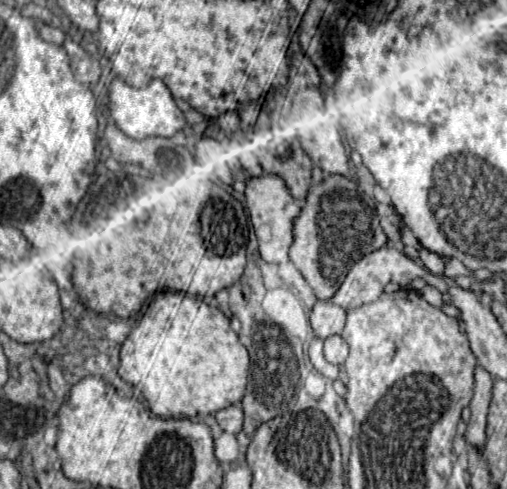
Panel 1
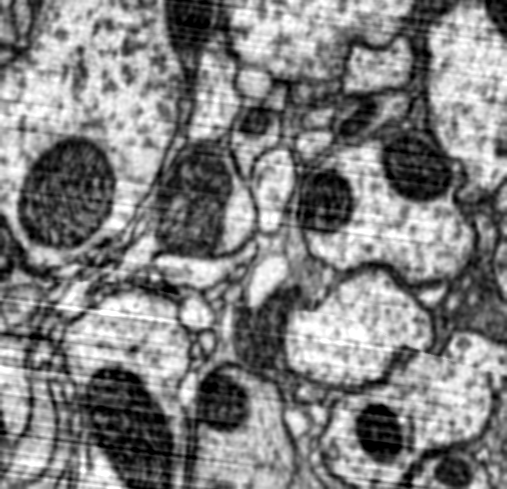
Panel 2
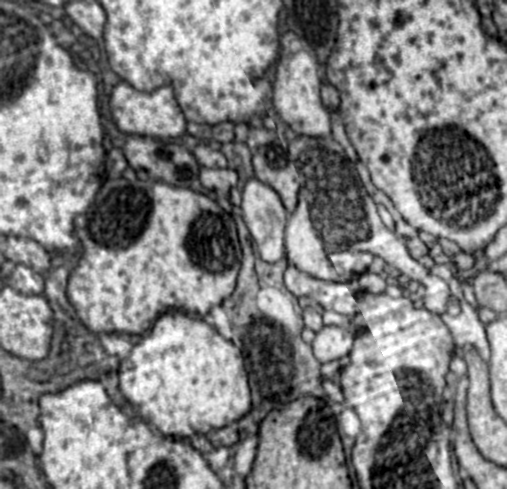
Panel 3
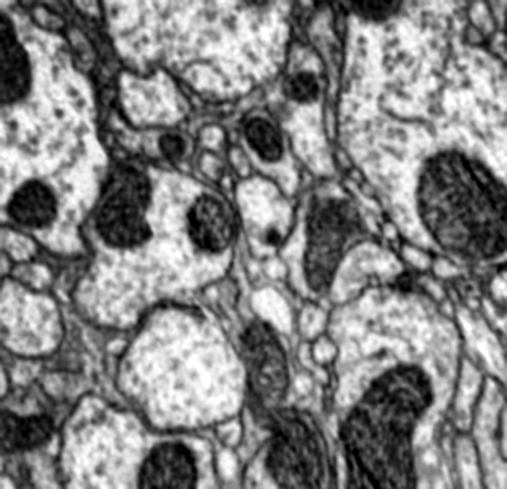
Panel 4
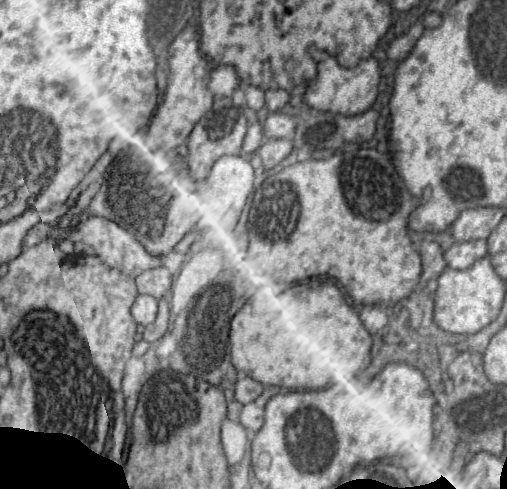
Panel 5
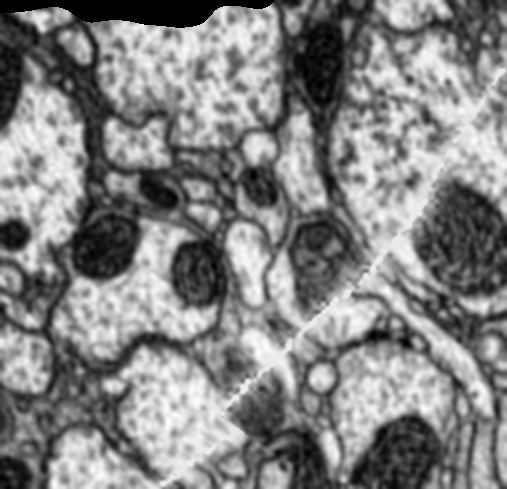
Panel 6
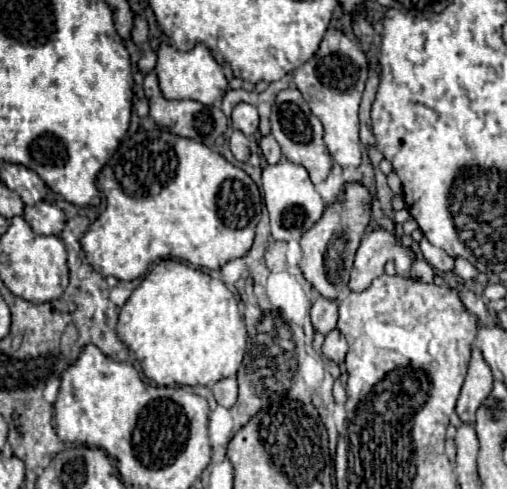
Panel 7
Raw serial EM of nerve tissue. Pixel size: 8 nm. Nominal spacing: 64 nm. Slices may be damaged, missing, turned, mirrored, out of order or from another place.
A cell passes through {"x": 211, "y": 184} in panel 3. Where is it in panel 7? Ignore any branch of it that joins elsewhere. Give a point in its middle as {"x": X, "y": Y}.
{"x": 240, "y": 146}

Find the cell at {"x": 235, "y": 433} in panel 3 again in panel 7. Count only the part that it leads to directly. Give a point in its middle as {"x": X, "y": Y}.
{"x": 226, "y": 392}

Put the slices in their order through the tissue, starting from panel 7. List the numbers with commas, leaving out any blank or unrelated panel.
7, 4, 1, 5, 6, 2, 3

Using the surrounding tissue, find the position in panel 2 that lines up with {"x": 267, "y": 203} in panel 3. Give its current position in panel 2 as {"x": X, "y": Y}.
{"x": 270, "y": 167}

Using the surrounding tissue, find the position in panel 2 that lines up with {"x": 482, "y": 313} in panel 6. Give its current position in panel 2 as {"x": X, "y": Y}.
{"x": 53, "y": 272}

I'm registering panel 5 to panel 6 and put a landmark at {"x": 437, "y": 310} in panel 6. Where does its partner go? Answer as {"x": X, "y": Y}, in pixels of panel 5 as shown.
{"x": 22, "y": 202}

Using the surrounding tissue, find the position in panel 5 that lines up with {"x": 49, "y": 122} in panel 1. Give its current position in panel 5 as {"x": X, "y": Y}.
{"x": 436, "y": 105}

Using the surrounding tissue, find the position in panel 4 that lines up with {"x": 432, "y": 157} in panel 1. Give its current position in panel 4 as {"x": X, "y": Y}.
{"x": 419, "y": 152}

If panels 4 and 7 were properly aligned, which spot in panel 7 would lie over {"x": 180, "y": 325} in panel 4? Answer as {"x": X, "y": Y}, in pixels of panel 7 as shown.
{"x": 184, "y": 281}

